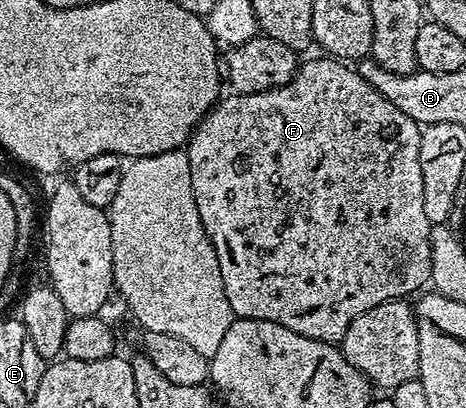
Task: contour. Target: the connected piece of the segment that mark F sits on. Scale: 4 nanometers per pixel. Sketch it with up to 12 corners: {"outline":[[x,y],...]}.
{"outline":[[326,54],[184,151],[235,317],[430,284],[420,125]]}

